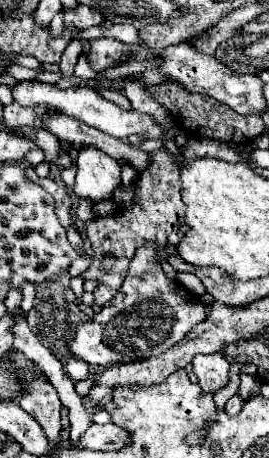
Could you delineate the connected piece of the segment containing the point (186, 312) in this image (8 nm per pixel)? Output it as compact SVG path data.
M156 245L138 247L130 261L128 275L116 293L116 297L94 315L90 323L82 325L82 333L76 333L68 349L74 357L94 367L106 367L108 363L132 363L144 361L164 353L176 341L182 341L192 327L206 317L206 305L192 295L184 285L172 281L156 261Z

